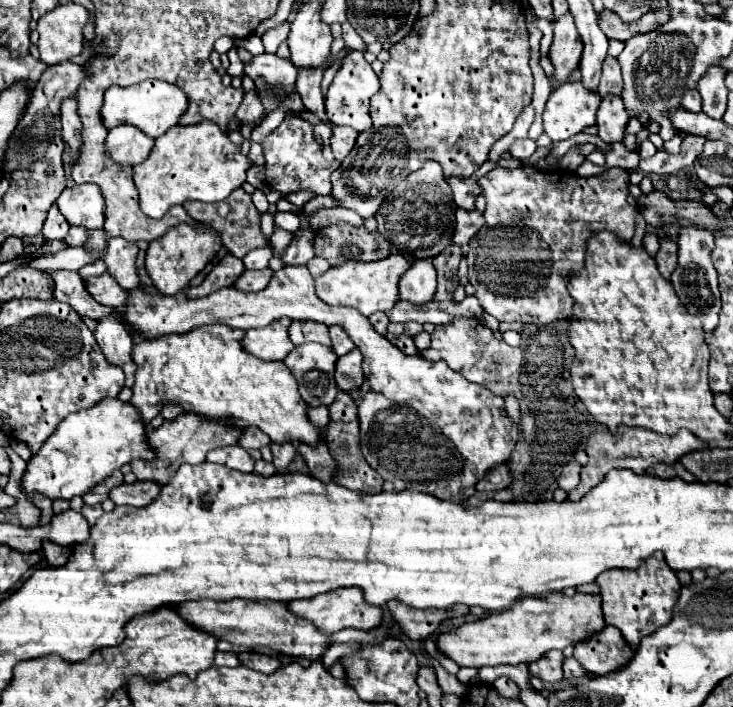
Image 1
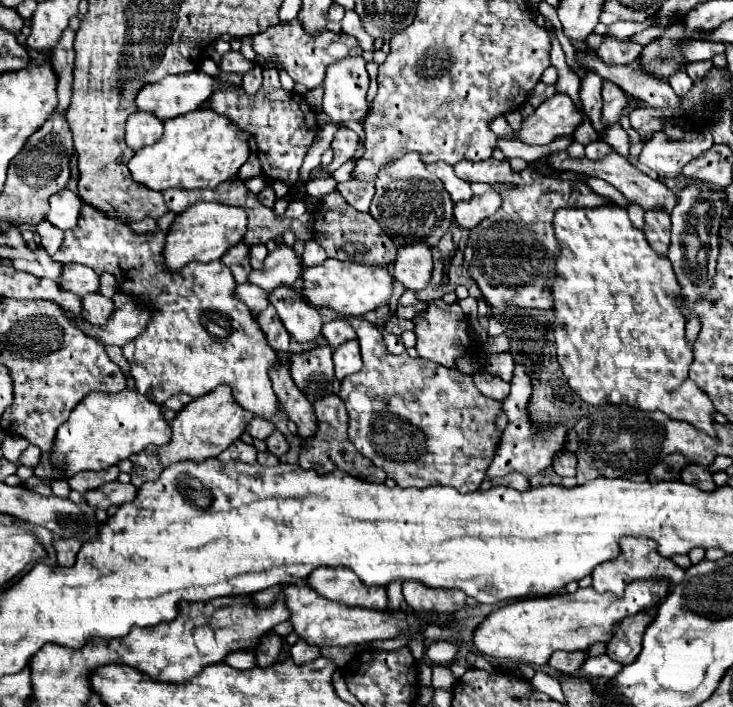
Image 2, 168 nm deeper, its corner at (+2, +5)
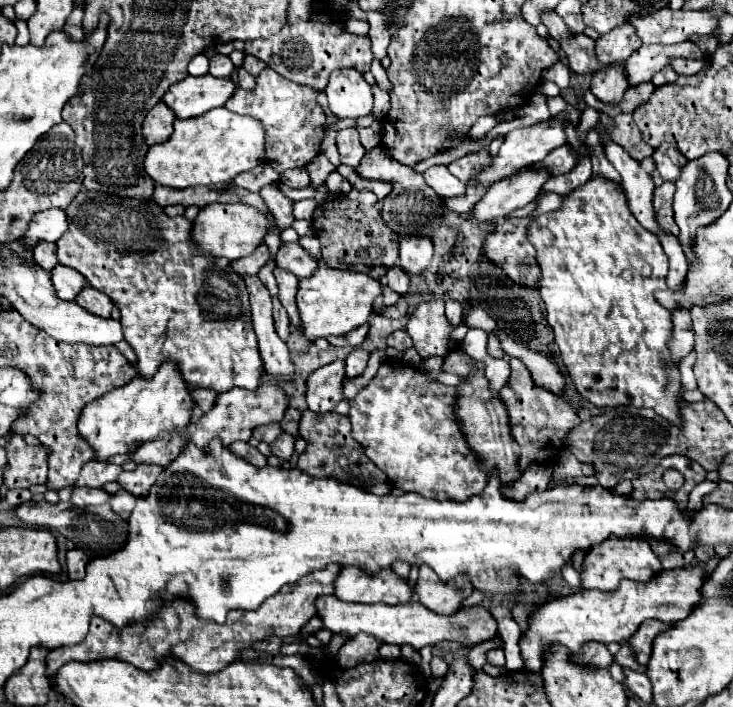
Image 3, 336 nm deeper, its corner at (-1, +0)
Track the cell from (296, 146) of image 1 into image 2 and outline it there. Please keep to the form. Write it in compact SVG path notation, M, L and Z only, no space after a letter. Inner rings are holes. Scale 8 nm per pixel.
M275 69L263 71L263 77L265 77L263 85L253 97L245 95L243 89L215 91L211 99L211 107L219 115L225 115L227 119L231 119L237 127L255 135L257 147L259 147L261 171L269 179L285 181L285 185L293 187L295 181L299 179L299 169L303 165L307 149L317 135L315 113L307 107L307 103L299 95L287 93L281 87L279 73Z

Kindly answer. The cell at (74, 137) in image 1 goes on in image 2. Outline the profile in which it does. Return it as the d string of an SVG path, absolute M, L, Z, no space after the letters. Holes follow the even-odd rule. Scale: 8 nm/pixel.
M67 29L63 33L63 39L59 41L59 47L51 51L51 63L57 75L57 113L65 113L69 103L71 103L71 91L73 91L73 59L75 59L75 49L73 49L73 37L75 31Z

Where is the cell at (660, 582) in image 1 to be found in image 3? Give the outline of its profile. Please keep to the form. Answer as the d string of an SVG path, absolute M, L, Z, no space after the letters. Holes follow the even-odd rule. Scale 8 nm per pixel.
M608 536L602 544L594 544L594 548L590 548L584 556L584 564L582 564L582 588L586 590L608 590L612 592L614 588L618 588L618 582L622 578L630 578L636 582L646 582L650 580L654 574L658 574L662 570L662 564L658 560L658 556L654 556L650 544L640 538L616 538L616 536Z

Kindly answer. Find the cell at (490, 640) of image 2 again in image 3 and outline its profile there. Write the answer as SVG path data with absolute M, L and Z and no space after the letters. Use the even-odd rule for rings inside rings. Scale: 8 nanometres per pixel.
M702 566L660 570L646 584L622 580L614 592L582 590L572 596L550 600L530 616L530 628L520 638L524 668L530 672L540 672L542 656L554 642L566 646L572 654L576 654L578 648L590 640L604 644L628 640L648 618L662 622L680 622L702 602L702 584L708 580L708 576L710 572L706 572Z

